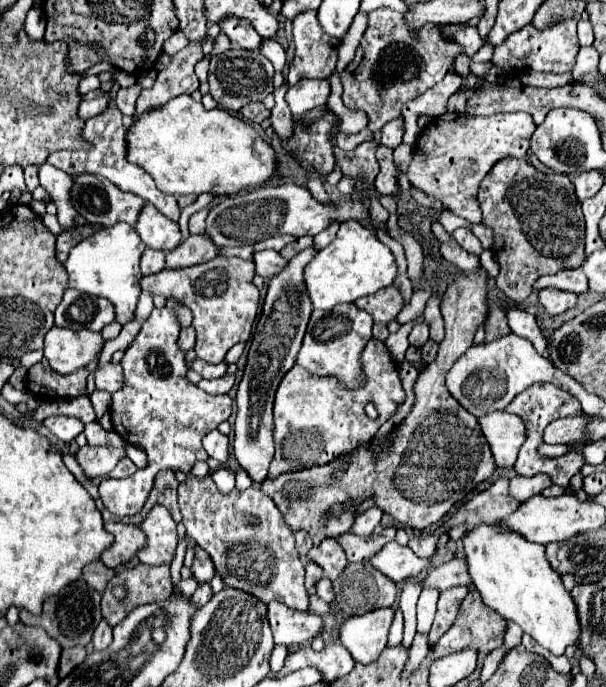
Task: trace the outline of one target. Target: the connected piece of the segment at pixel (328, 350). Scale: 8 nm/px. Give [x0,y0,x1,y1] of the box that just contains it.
[296,303,372,389]

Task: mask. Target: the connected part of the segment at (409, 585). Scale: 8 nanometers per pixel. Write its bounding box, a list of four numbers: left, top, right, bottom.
[400,579,422,647]

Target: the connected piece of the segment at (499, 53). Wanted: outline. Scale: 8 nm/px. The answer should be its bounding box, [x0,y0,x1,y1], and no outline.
[492,19,580,73]

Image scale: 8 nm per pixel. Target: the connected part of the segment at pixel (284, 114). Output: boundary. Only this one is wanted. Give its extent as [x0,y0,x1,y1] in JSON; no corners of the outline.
[272,83,294,141]

